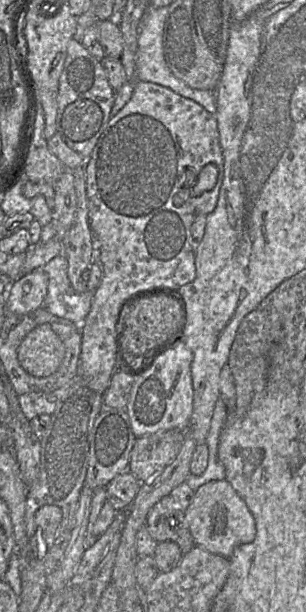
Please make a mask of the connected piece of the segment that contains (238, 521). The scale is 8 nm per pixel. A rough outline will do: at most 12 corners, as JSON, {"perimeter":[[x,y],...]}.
{"perimeter":[[226,479],[199,487],[184,512],[195,545],[230,558],[255,519]]}

